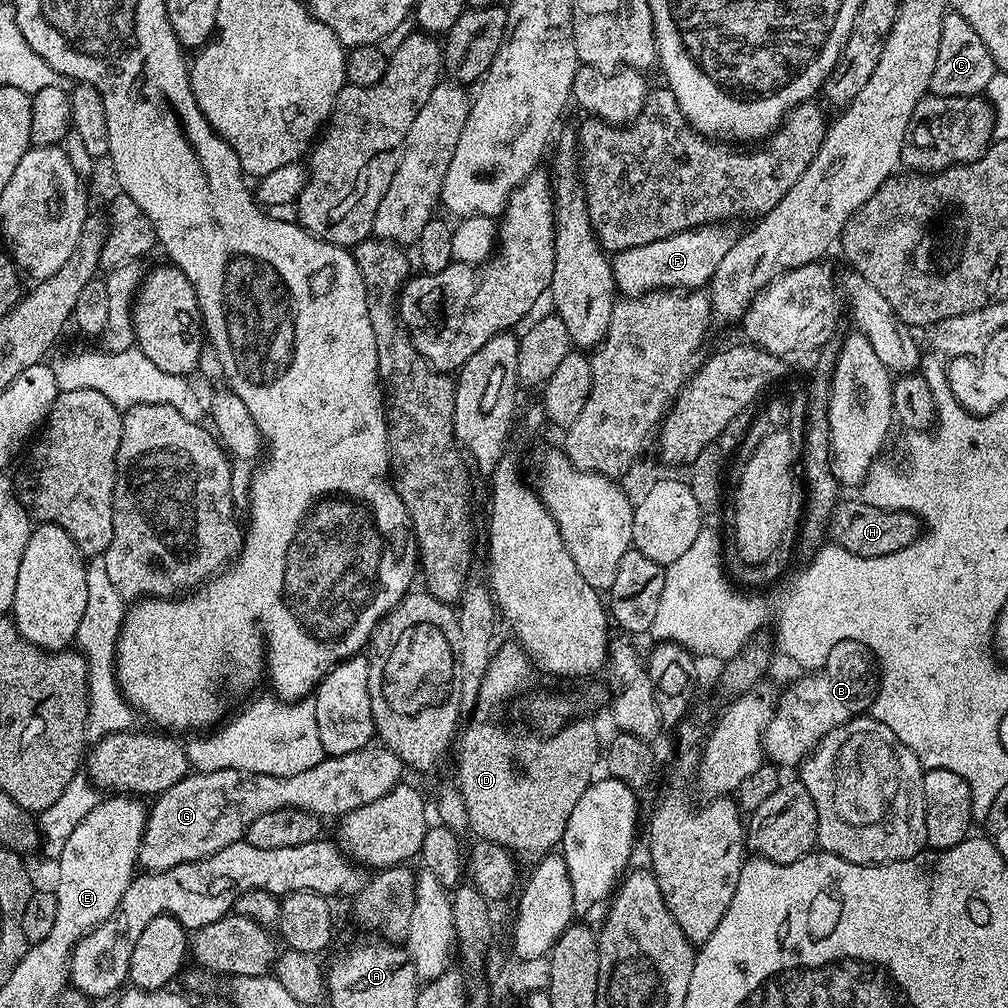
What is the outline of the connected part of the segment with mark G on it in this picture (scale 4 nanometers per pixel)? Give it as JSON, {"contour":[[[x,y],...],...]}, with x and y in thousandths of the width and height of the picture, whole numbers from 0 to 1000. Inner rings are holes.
{"contour":[[[380,740],[325,750],[315,760],[287,770],[240,764],[191,765],[150,795],[140,832],[138,860],[160,865],[204,851],[243,832],[247,819],[269,806],[295,802],[306,810],[342,810],[347,804],[355,804],[355,800],[363,800],[363,796],[371,796],[371,792],[379,792],[379,788],[398,777],[400,766],[403,766],[402,758]]]}

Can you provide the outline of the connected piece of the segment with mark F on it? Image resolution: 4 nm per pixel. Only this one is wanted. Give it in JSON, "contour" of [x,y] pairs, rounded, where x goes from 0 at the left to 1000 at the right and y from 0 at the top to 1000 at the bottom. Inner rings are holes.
{"contour":[[[701,222],[653,240],[641,240],[641,244],[629,244],[620,250],[612,250],[606,255],[612,291],[622,296],[656,288],[697,287],[705,282],[708,268],[712,268],[724,244],[728,244],[731,233],[731,227],[726,227],[726,224]]]}

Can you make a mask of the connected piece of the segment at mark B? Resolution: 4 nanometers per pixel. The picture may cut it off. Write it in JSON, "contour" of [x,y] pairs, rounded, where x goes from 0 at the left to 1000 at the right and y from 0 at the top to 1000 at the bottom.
{"contour":[[[847,638],[827,639],[820,644],[817,652],[817,662],[798,669],[795,675],[790,675],[768,698],[768,709],[765,718],[761,719],[760,729],[756,738],[759,743],[770,746],[773,742],[786,742],[795,738],[798,744],[805,744],[813,737],[813,733],[823,724],[835,720],[841,714],[848,714],[850,710],[860,707],[864,703],[867,693],[867,655],[854,640]]]}

